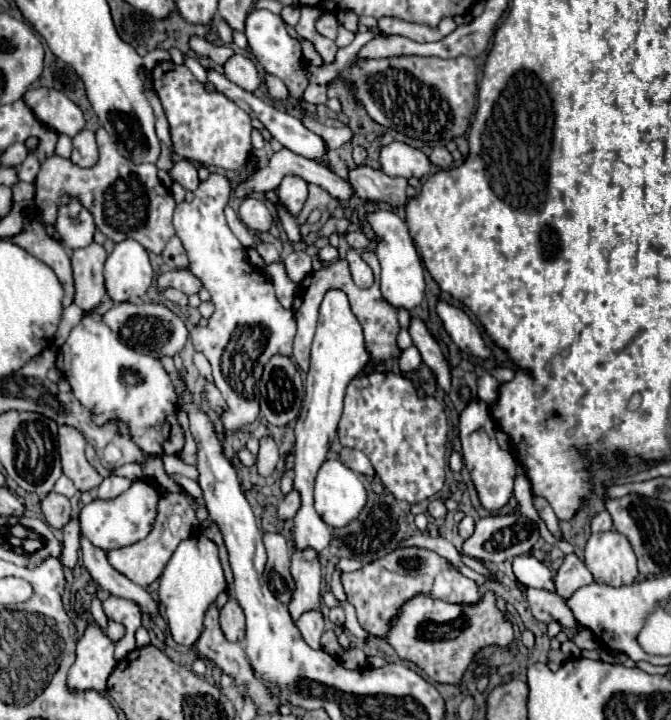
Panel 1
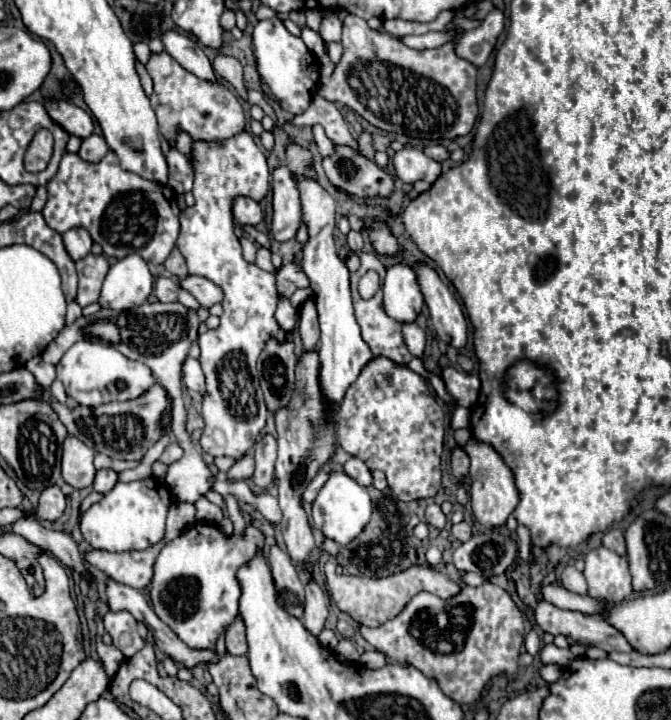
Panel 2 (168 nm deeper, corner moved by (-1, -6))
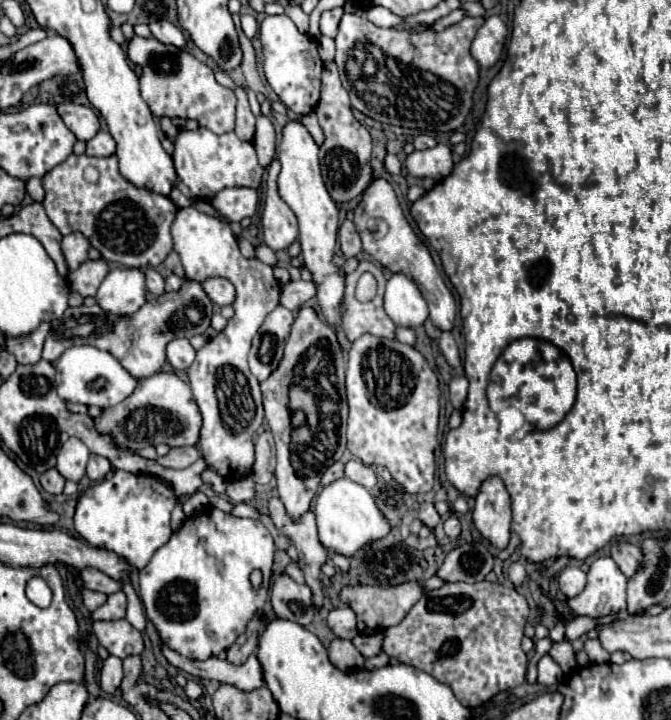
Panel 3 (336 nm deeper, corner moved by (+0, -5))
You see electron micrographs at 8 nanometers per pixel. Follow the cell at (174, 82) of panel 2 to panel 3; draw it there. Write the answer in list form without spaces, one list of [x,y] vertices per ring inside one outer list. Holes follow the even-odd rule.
[[[133,35],[127,45],[127,57],[131,63],[141,67],[141,75],[139,75],[141,97],[147,101],[153,115],[157,115],[157,117],[161,117],[161,115],[175,117],[177,115],[177,117],[195,119],[195,121],[199,121],[201,127],[207,127],[209,131],[213,131],[217,135],[233,131],[233,127],[235,127],[235,95],[233,95],[233,91],[221,87],[213,77],[213,69],[207,67],[205,63],[201,63],[199,59],[195,59],[189,51],[177,49],[175,45],[165,45],[165,43],[157,41],[155,37]]]

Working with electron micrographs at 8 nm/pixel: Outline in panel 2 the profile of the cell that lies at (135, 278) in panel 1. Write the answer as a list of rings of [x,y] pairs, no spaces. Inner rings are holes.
[[[130,254],[110,266],[98,304],[112,310],[128,310],[146,302],[154,288],[154,278],[142,256]]]

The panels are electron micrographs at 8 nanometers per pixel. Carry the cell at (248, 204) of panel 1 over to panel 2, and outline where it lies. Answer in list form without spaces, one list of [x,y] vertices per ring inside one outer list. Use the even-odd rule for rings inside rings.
[[[244,196],[236,198],[232,212],[234,212],[234,218],[240,226],[258,226],[264,218],[260,204],[254,202],[252,198],[244,198]]]

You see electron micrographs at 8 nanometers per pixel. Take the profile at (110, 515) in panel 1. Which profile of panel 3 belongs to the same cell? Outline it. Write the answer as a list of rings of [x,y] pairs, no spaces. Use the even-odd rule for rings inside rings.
[[[121,469],[111,471],[103,481],[93,483],[79,497],[75,509],[75,529],[93,547],[117,553],[135,569],[143,569],[153,553],[171,537],[171,511],[177,503],[175,493],[155,477],[135,475]]]

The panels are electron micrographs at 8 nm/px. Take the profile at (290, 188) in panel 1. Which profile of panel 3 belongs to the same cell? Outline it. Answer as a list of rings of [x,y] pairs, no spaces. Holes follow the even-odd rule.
[[[273,159],[267,169],[267,193],[265,193],[265,207],[261,215],[263,239],[265,245],[271,247],[273,251],[287,249],[297,239],[297,217],[277,193],[279,169],[281,163]]]

